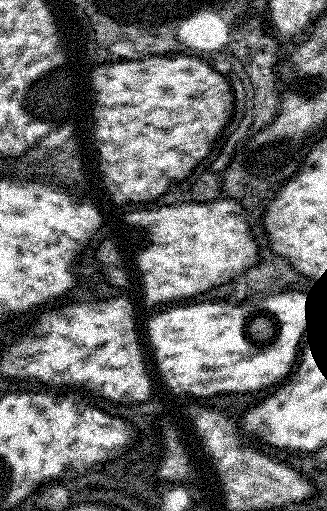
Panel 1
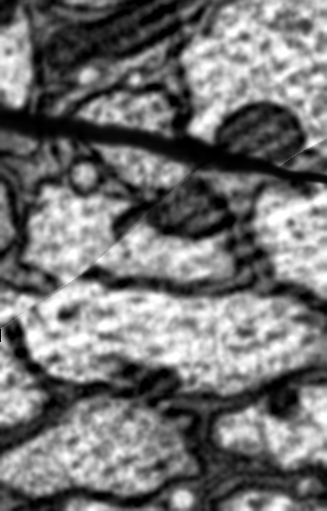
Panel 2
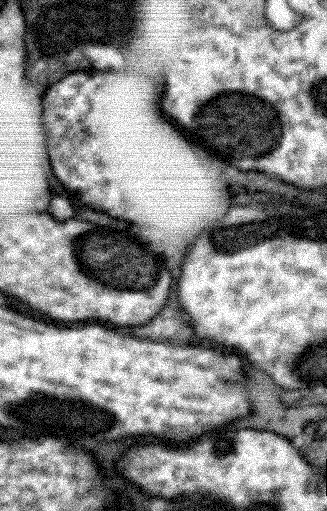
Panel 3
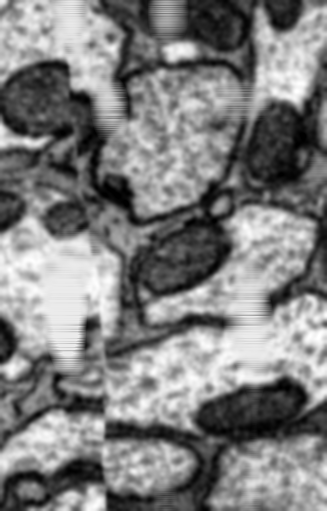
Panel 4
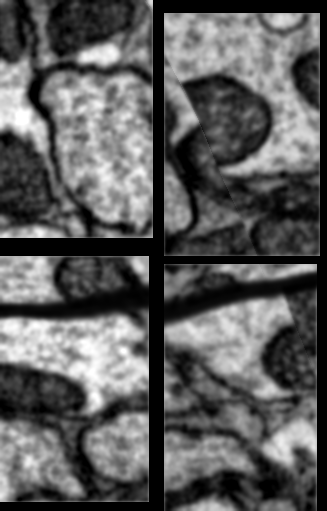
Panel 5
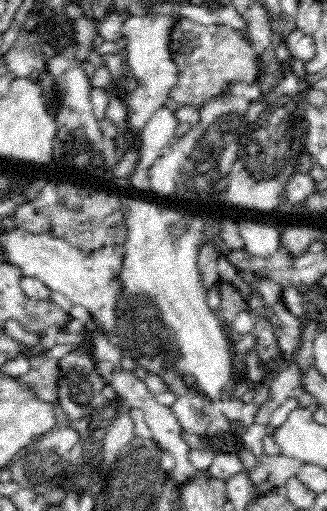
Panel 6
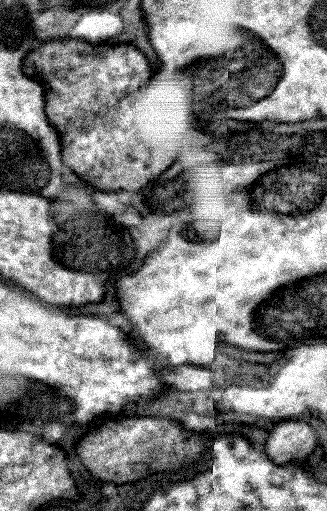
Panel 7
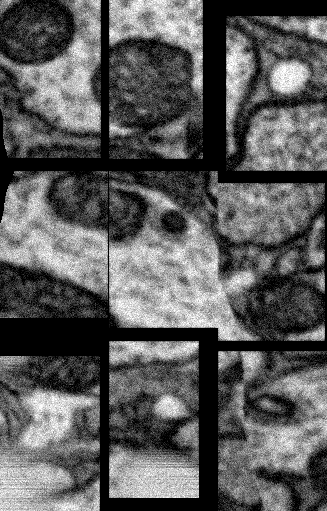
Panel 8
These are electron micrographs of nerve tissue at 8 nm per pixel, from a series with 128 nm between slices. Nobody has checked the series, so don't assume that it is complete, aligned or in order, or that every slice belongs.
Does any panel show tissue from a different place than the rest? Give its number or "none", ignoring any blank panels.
6

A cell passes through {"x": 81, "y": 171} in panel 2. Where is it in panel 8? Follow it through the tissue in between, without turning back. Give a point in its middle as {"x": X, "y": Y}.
{"x": 288, "y": 263}

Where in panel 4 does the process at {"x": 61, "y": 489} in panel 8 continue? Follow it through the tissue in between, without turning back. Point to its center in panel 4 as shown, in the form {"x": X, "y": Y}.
{"x": 28, "y": 490}

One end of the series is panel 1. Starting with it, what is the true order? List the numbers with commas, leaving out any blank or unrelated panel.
1, 2, 3, 4, 5, 7, 8

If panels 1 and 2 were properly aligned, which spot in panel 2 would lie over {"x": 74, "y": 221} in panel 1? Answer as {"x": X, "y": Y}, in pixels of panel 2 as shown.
{"x": 296, "y": 215}

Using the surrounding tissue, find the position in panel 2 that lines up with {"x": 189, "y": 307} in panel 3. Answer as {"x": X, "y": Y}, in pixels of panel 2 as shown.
{"x": 237, "y": 254}

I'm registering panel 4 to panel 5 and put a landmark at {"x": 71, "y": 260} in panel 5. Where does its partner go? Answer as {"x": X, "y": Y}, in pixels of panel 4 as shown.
{"x": 226, "y": 231}

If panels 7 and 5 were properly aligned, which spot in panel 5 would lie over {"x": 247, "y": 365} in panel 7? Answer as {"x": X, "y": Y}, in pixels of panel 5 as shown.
{"x": 234, "y": 411}

